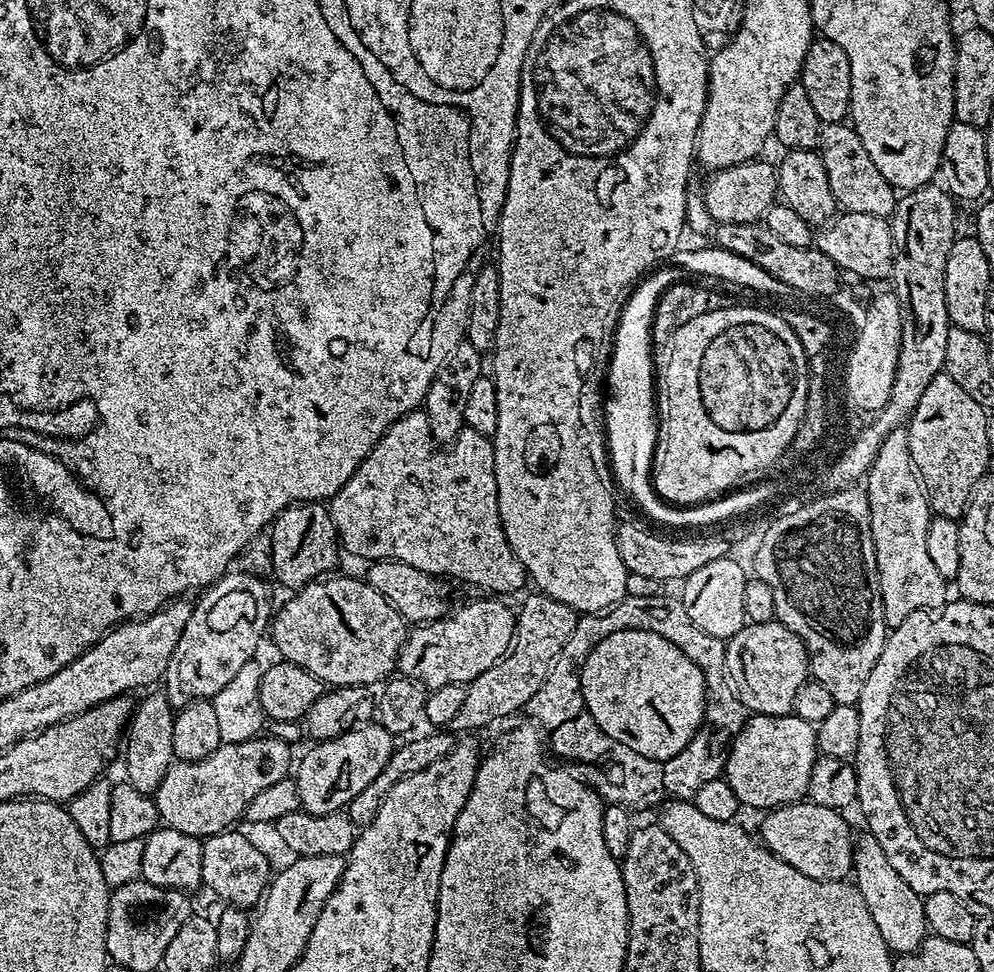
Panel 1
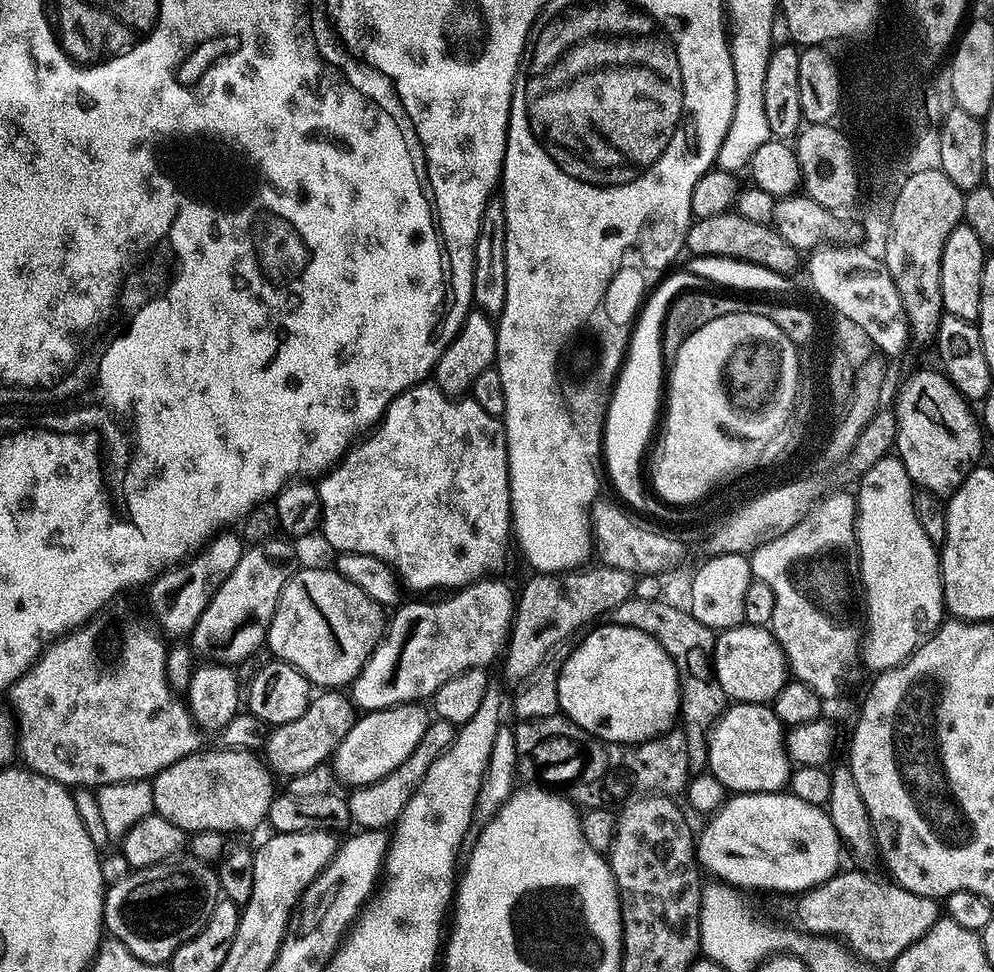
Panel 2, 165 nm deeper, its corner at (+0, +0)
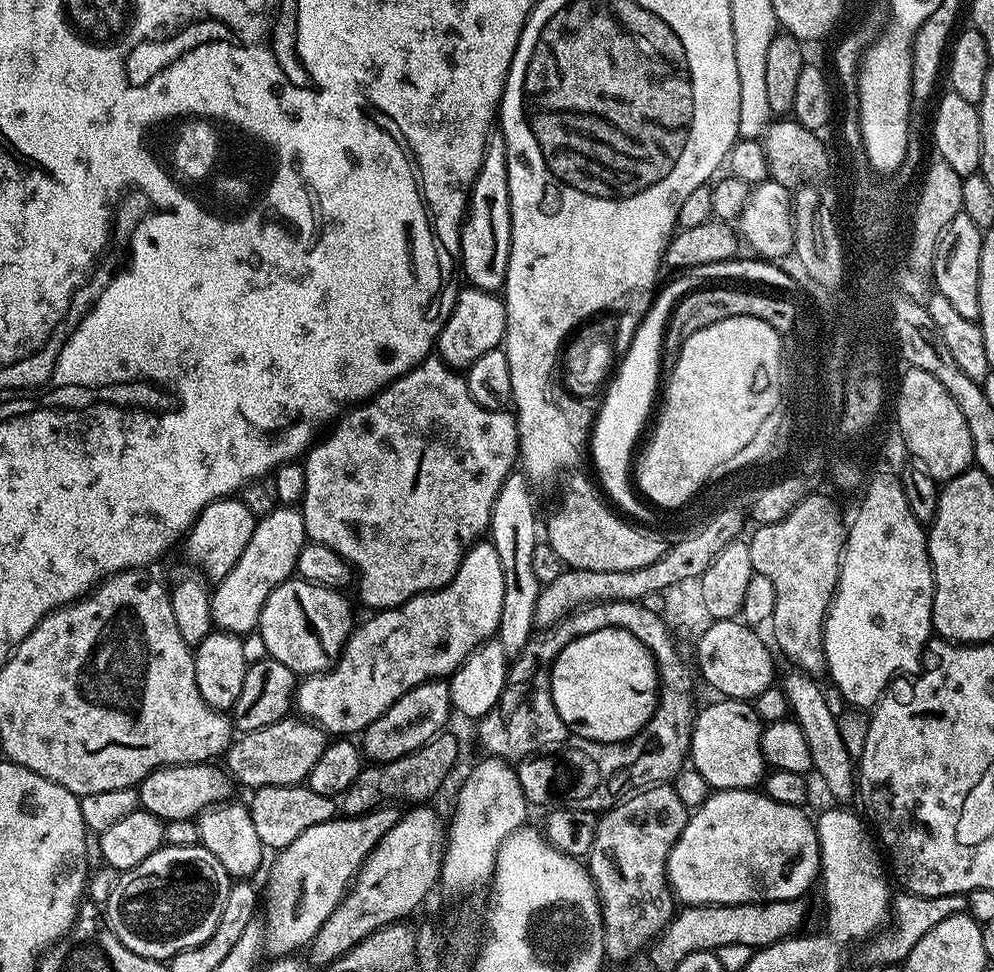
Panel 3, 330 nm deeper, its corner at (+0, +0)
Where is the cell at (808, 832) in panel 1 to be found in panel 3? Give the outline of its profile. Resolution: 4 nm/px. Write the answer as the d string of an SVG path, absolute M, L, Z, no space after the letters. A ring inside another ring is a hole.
M729 788L727 790L716 790L709 795L708 800L698 809L695 809L688 817L688 824L682 830L682 834L678 838L678 842L673 846L672 853L670 854L670 858L668 859L668 882L674 893L675 899L679 901L681 905L689 906L689 905L737 905L737 904L754 904L757 902L767 902L767 901L775 901L775 900L788 900L788 901L799 901L801 899L804 891L807 890L808 887L811 886L812 883L817 883L818 877L821 875L822 869L820 867L820 839L818 838L818 834L816 833L815 823L810 819L808 820L808 816L804 813L805 809L803 807L795 808L794 806L790 806L789 804L783 804L782 802L778 802L777 800L771 800L770 797L767 796L763 791L760 790L745 790L742 788Z

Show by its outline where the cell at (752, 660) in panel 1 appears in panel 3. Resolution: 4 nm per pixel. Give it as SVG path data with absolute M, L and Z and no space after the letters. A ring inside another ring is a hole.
M736 618L717 620L699 633L695 663L698 665L699 675L700 672L704 675L705 682L714 691L720 692L716 694L733 700L751 701L762 695L767 688L773 687L772 675L776 668L772 665L772 652L764 645L760 635L757 629L749 628Z

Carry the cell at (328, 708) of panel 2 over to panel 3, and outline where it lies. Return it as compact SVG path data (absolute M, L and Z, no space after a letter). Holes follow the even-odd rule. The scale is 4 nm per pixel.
M285 718L279 724L271 724L256 732L241 735L229 747L226 768L237 785L245 784L248 790L255 790L307 781L314 762L318 762L326 747L326 733L323 728L307 719L292 719Z

